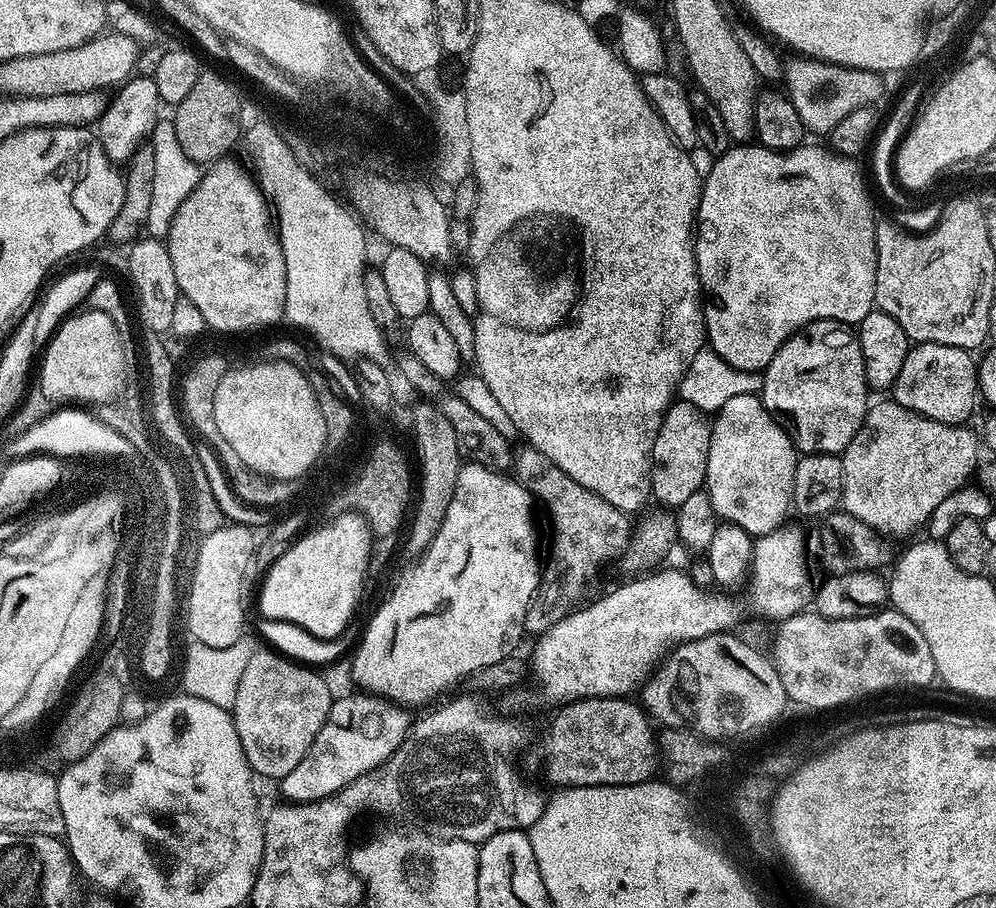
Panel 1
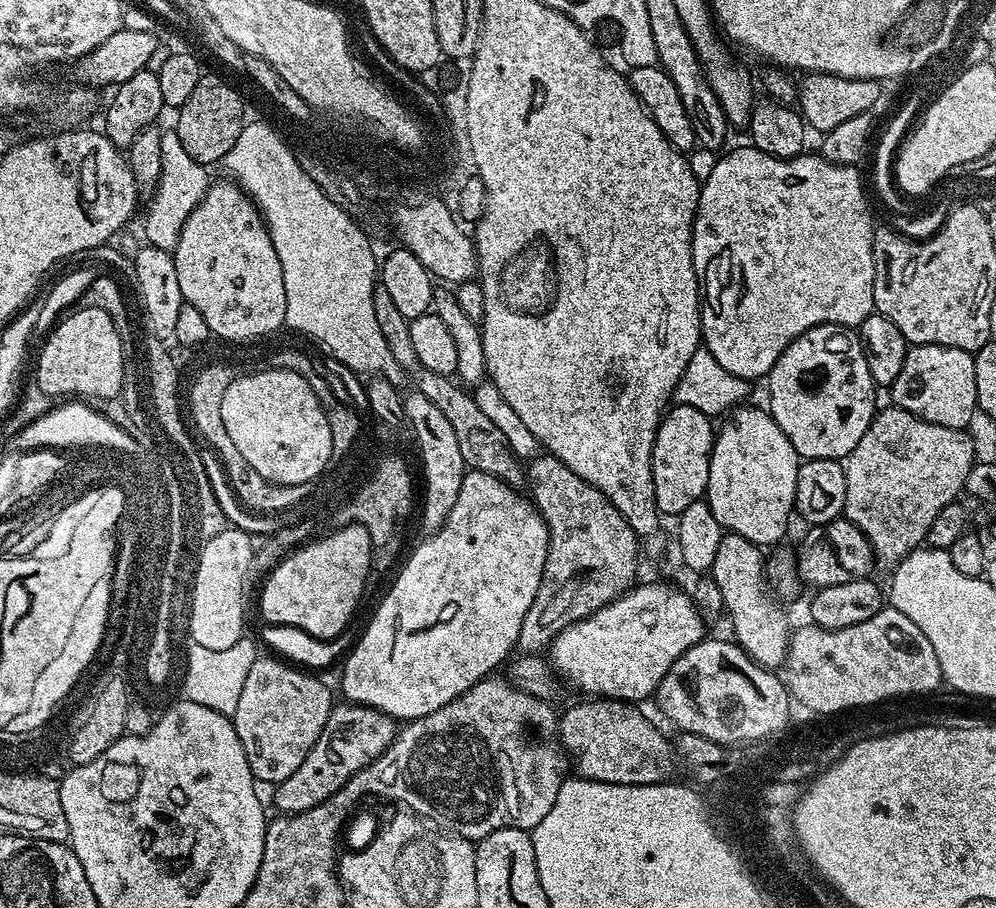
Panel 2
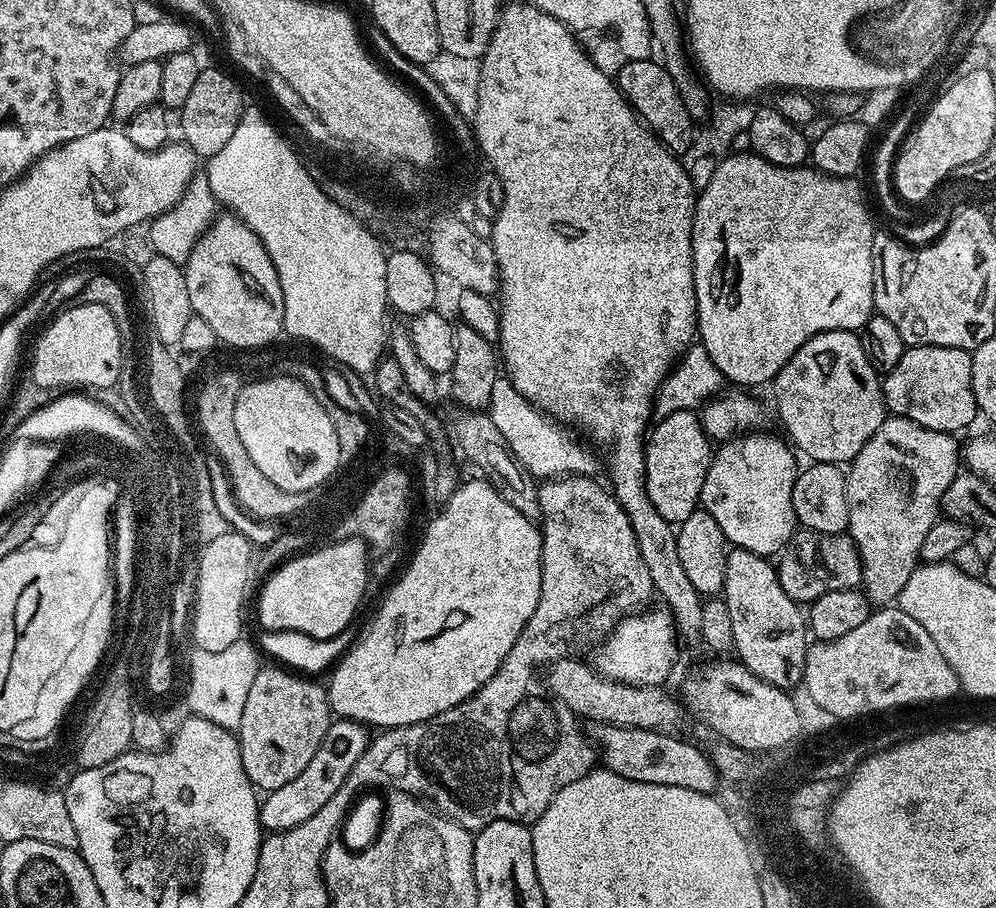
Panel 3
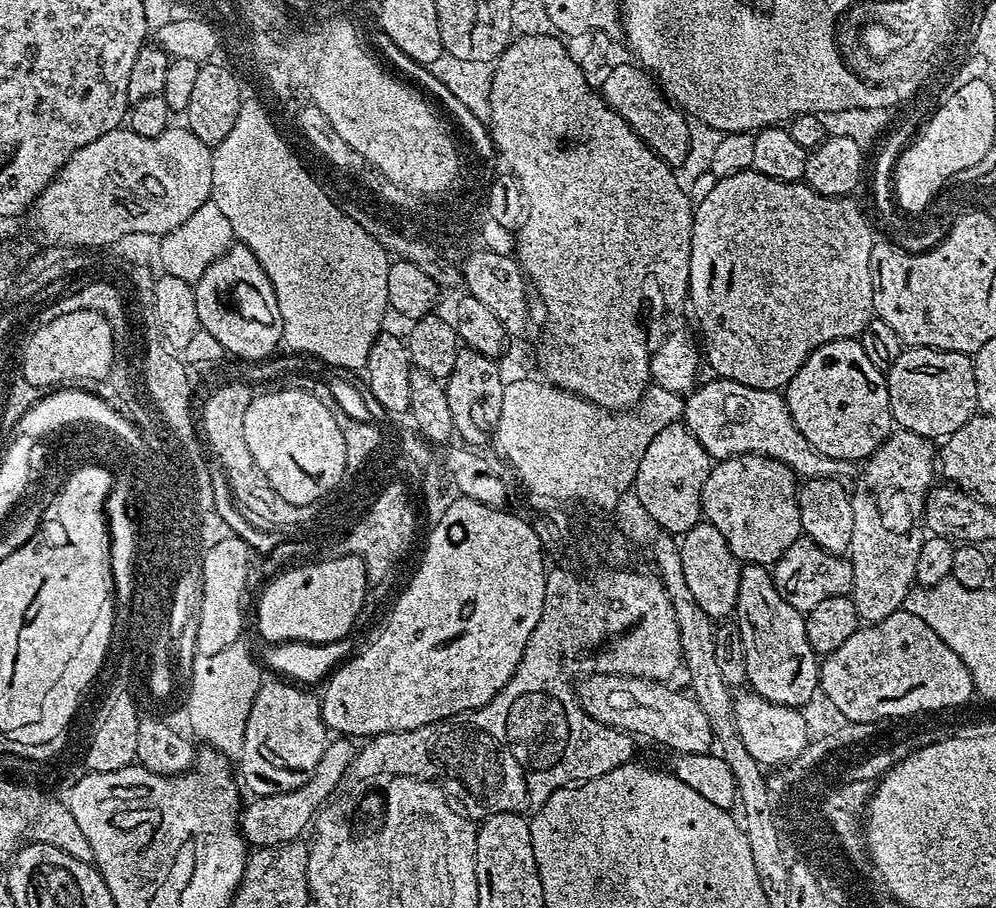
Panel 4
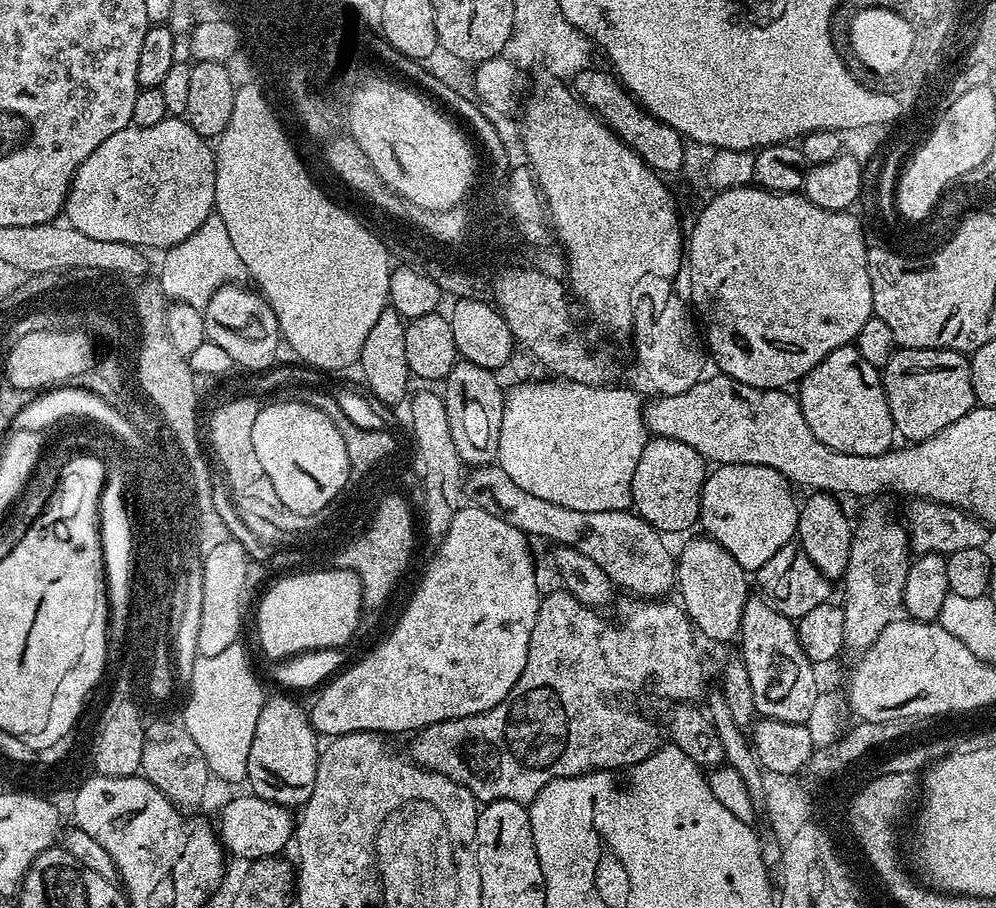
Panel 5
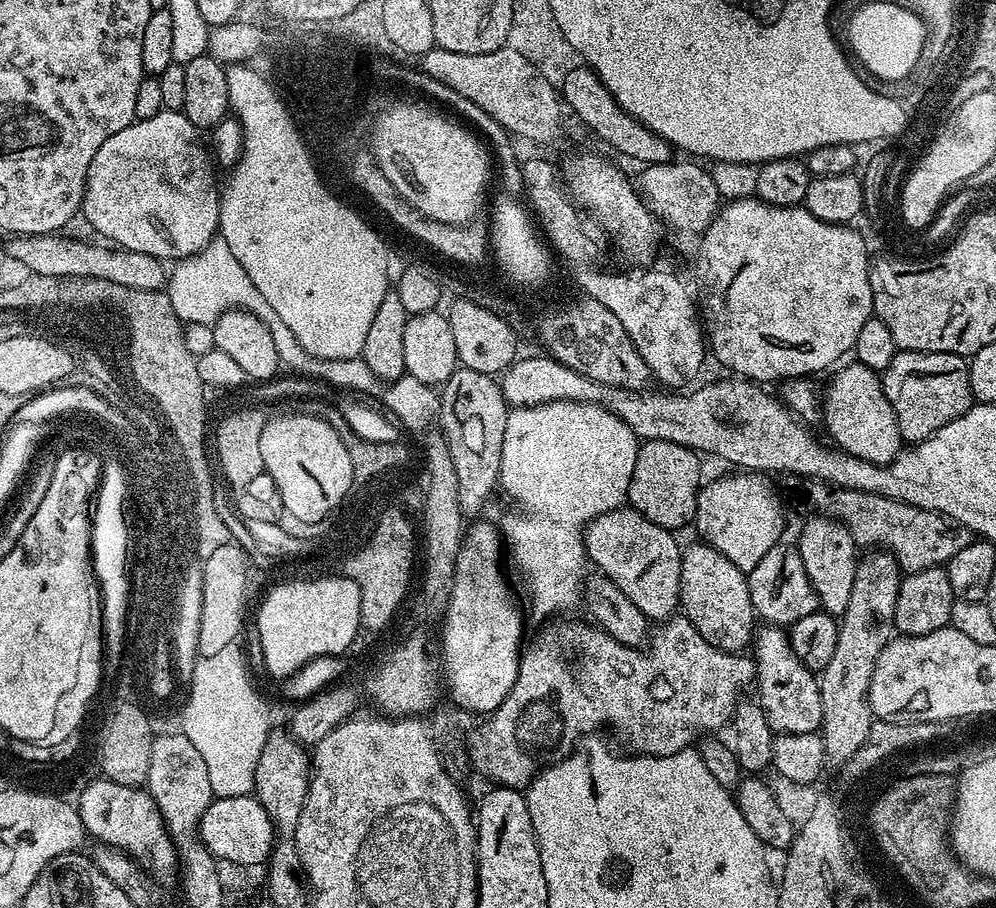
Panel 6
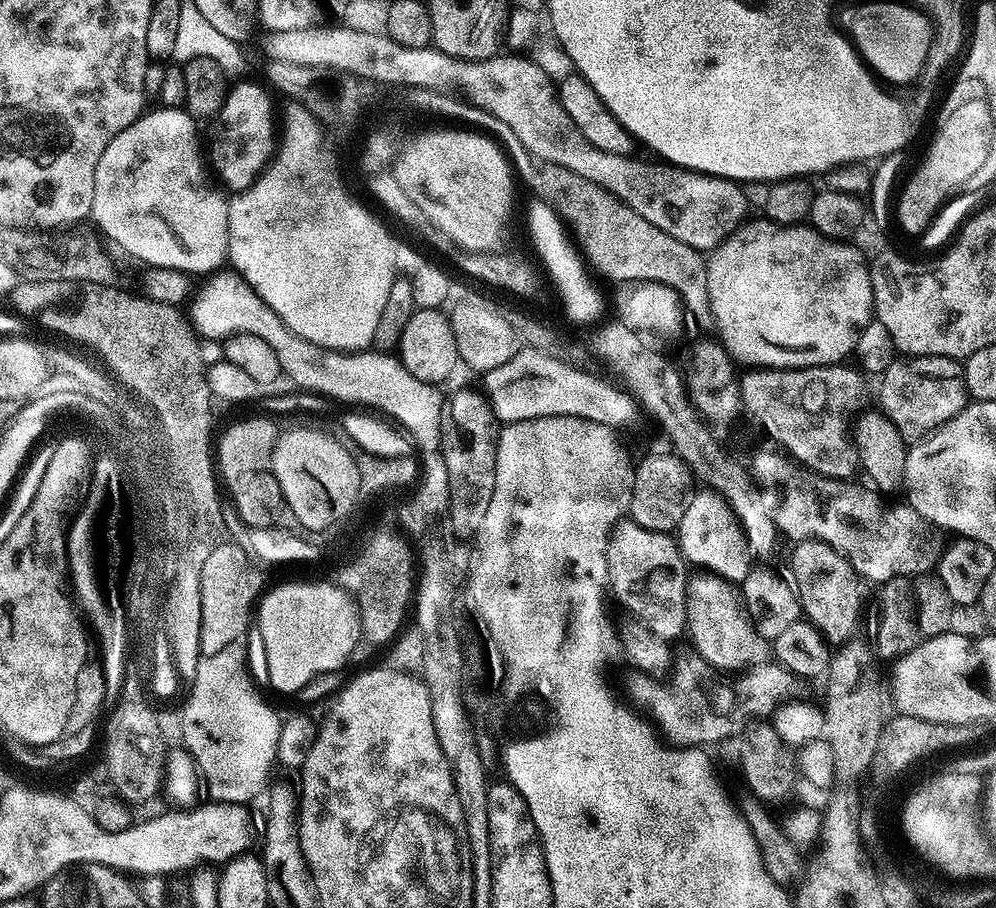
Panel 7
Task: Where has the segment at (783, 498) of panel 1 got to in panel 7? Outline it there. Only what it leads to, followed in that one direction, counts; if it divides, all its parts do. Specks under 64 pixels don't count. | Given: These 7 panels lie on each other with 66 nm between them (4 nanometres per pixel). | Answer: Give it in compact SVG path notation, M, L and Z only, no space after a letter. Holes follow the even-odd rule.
M700 490L688 501L678 529L678 543L689 565L709 570L733 582L742 582L754 567L748 540L731 506L717 492Z

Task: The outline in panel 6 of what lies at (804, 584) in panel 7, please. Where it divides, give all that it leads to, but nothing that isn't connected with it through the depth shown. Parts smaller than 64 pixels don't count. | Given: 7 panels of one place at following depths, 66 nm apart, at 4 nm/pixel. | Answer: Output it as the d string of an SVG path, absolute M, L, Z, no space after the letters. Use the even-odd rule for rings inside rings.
M816 514L813 517L813 520L806 521L800 528L798 551L802 558L802 566L806 566L806 574L816 591L819 607L831 616L840 618L849 605L858 549L854 538L839 520L834 520L827 514Z

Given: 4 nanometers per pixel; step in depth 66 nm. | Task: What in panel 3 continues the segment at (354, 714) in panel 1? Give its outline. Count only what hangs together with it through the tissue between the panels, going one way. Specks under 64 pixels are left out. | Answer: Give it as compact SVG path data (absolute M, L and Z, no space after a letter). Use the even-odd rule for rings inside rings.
M333 719L328 725L326 734L314 750L314 758L310 758L306 770L294 778L294 782L286 782L286 786L278 786L278 790L267 793L260 800L260 826L265 833L285 832L298 822L306 822L306 818L313 816L326 802L330 802L330 797L334 795L334 790L342 786L342 782L350 774L354 762L362 758L362 754L368 749L370 743L369 729L360 724L357 720Z

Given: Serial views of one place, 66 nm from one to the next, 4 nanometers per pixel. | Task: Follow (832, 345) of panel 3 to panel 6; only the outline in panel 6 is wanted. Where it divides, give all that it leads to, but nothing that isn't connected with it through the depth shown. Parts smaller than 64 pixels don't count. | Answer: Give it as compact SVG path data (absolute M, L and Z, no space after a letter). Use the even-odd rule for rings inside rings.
M845 363L843 366L837 367L831 373L833 376L832 381L828 384L828 389L823 389L822 420L824 416L824 428L832 435L833 441L831 440L831 443L839 451L849 452L854 458L862 458L866 462L888 464L890 461L895 460L896 455L902 450L902 441L900 431L898 430L898 418L894 414L894 406L890 406L890 398L886 398L884 381L878 373L870 370L862 363L851 363Z

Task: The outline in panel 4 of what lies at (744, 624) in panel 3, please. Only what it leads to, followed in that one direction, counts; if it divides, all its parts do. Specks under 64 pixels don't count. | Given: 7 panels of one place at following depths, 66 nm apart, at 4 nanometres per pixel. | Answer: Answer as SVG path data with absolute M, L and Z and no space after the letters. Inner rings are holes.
M745 563L740 569L734 621L745 647L747 687L787 708L802 709L820 687L818 653L806 638L805 613L778 594L771 571L762 564Z

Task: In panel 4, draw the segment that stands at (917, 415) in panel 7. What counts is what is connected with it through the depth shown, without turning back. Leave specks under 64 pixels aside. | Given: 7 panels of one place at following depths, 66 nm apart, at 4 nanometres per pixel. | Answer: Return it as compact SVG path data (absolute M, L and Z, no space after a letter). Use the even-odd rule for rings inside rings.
M905 347L899 358L886 369L893 421L903 431L927 436L933 442L962 430L962 426L966 426L966 422L970 422L978 412L978 382L974 378L972 361L973 357L967 352L943 352L937 348Z

